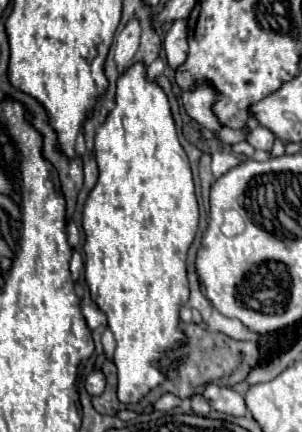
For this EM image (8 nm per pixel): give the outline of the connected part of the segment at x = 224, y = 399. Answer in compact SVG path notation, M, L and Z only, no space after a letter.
M208 385L206 391L204 391L204 397L216 411L230 413L230 415L246 415L248 413L244 397L230 387Z

